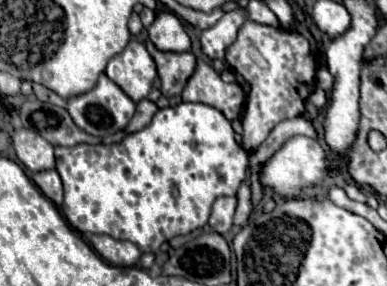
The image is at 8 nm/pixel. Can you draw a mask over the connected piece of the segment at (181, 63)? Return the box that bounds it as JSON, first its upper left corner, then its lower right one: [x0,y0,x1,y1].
[146,41,198,97]

